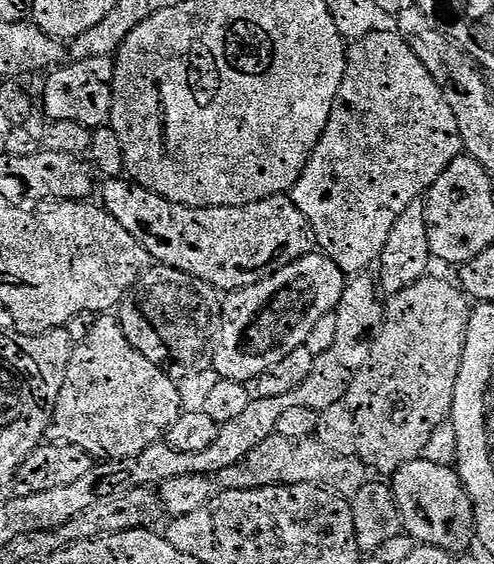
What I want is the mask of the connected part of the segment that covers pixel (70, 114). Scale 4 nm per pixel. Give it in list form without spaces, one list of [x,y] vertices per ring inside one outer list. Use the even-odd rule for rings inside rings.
[[[97,57],[70,61],[55,68],[45,78],[46,90],[42,93],[42,101],[40,97],[41,108],[42,105],[46,108],[49,120],[78,123],[93,131],[105,126],[110,119],[114,98],[114,63],[114,57]]]

